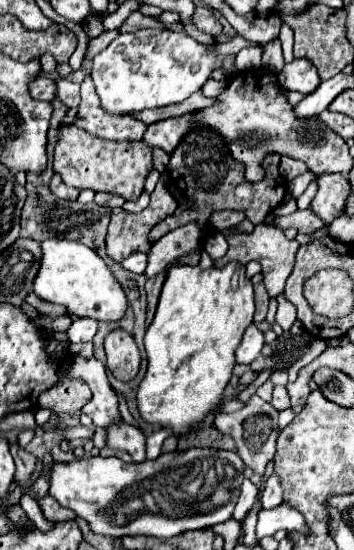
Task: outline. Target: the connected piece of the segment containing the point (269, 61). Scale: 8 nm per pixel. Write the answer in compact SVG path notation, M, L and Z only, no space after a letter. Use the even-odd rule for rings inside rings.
M279 39L273 41L273 43L267 43L265 47L265 53L263 53L263 67L267 69L273 69L273 71L281 71L283 69L283 55L281 55L281 43Z

